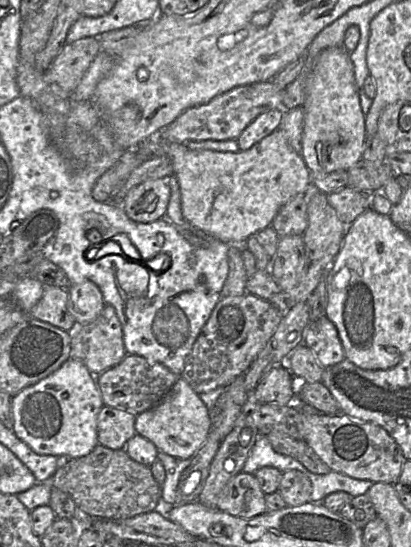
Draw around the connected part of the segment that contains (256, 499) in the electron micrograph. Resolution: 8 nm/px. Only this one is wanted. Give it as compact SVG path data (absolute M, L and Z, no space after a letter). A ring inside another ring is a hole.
M241 471L224 486L216 508L249 519L267 512L265 496L254 474Z

